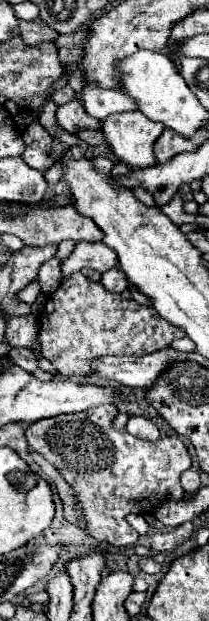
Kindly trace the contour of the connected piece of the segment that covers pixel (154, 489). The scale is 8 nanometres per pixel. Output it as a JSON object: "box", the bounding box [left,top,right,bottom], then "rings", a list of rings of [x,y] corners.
{"box":[25,405,191,547],"rings":[[[115,405],[91,407],[83,413],[57,415],[29,425],[25,431],[27,443],[41,453],[77,495],[85,531],[99,543],[113,547],[133,547],[137,531],[127,523],[129,513],[155,513],[165,503],[185,499],[179,485],[179,475],[191,469],[191,455],[185,443],[171,435],[157,441],[143,441],[133,437],[127,429],[115,429]]]}

